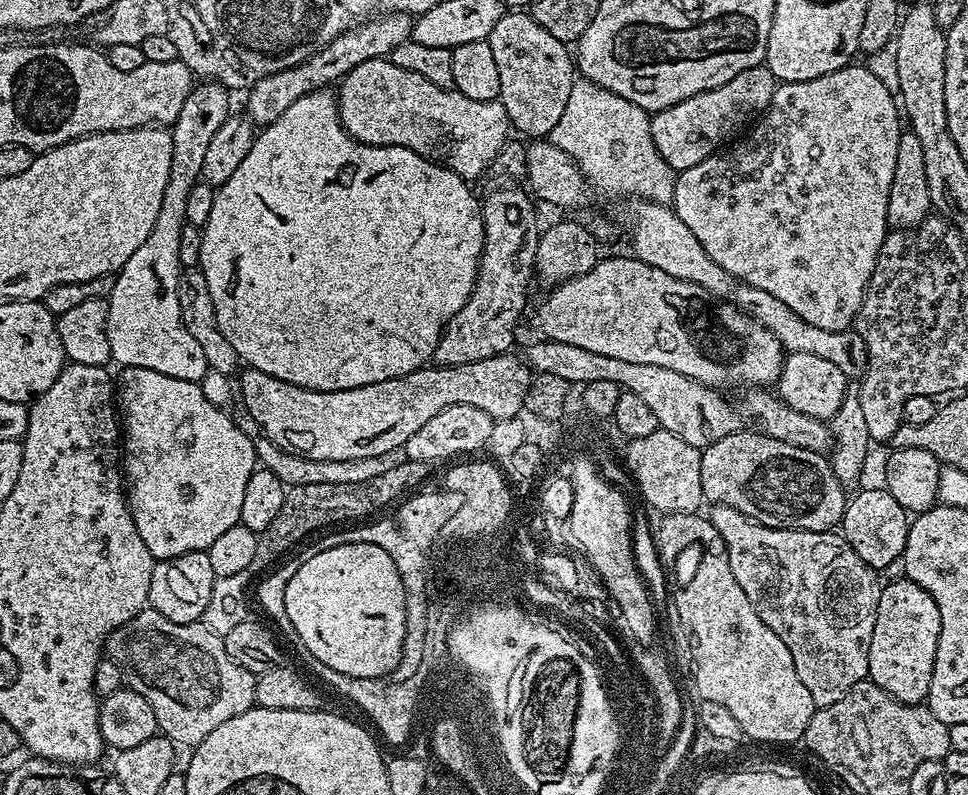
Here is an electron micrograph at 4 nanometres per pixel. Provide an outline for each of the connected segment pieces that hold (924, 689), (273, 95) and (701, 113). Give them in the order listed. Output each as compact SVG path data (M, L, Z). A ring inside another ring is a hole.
M899 578L883 585L878 598L878 614L874 618L874 638L870 638L870 662L868 679L877 684L903 704L919 704L927 701L930 678L934 670L934 658L938 650L938 634L942 630L942 618L938 618L938 605L934 598L912 580Z
M406 12L377 14L334 38L334 42L327 44L322 51L313 54L306 62L262 78L246 92L248 96L246 112L253 125L273 124L275 120L282 118L282 114L286 114L286 110L293 102L298 102L298 98L335 85L343 80L344 75L350 70L354 70L354 66L362 62L391 57L394 46L402 46L402 42L411 40L412 21L413 17Z
M767 66L742 70L742 74L737 74L734 78L730 78L730 82L714 90L694 94L694 98L686 98L666 110L655 113L652 116L652 137L654 146L658 146L658 154L662 154L665 162L675 168L677 173L685 172L690 166L698 166L698 162L702 162L707 156L713 156L733 138L739 137L757 117L767 110L774 98L777 83L774 74L770 74Z

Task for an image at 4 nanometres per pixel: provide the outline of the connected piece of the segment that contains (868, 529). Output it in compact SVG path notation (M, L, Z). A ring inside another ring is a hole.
M883 486L863 488L861 487L855 493L857 496L853 500L851 497L845 503L842 535L846 543L854 550L854 554L858 554L862 562L866 562L866 566L883 570L903 557L910 516L902 506L898 506L898 502L894 502L887 488Z

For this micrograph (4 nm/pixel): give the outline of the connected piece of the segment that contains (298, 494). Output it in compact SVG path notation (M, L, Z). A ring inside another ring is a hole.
M404 462L404 468L400 464L393 465L392 471L386 475L378 475L364 484L352 483L315 483L313 485L291 485L284 494L282 507L278 510L277 517L266 526L262 532L257 533L253 561L249 570L253 574L260 574L275 565L284 555L287 555L292 545L300 540L305 541L308 534L313 535L351 520L365 519L370 510L378 510L388 505L392 500L397 501L403 495L402 489L412 484L424 481L433 471L436 464L432 462Z

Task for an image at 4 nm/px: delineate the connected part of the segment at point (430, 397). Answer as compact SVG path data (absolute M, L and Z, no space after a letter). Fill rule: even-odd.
M505 354L482 358L482 362L466 362L466 366L425 366L410 374L402 374L402 378L390 378L386 382L374 382L370 386L319 392L282 382L282 378L274 378L270 374L262 374L262 370L244 366L238 372L238 396L244 399L241 400L242 407L258 422L260 432L270 442L274 442L274 446L311 460L346 462L371 456L387 456L395 453L395 448L396 451L403 449L404 443L446 406L478 406L478 410L490 414L493 421L519 417L528 403L533 375L532 369L519 355Z

